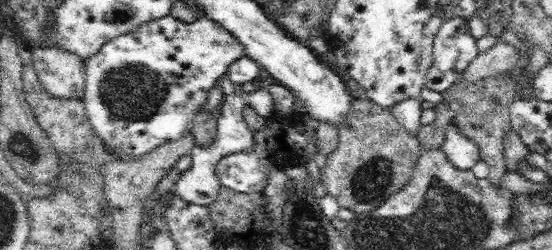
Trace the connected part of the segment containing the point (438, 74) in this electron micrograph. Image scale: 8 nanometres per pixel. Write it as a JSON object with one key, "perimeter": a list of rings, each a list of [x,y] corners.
{"perimeter":[[[454,17],[442,24],[433,41],[433,62],[425,75],[425,87],[444,91],[461,79],[463,71],[478,55],[469,20]]]}

